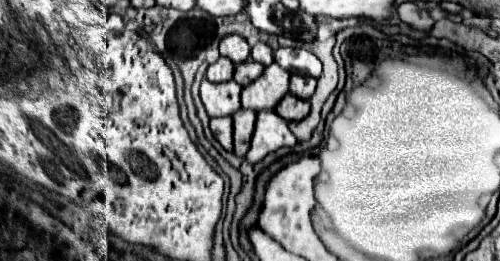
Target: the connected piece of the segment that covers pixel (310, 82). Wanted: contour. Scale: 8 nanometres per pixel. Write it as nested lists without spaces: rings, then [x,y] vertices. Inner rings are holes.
[[[292,74],[290,76],[290,92],[302,100],[312,98],[316,90],[316,78],[312,76],[300,76],[300,74]]]

